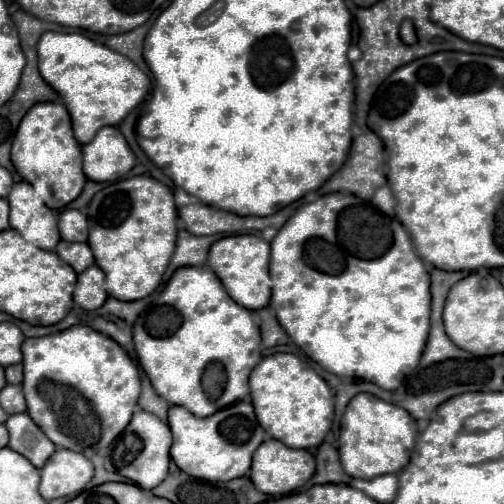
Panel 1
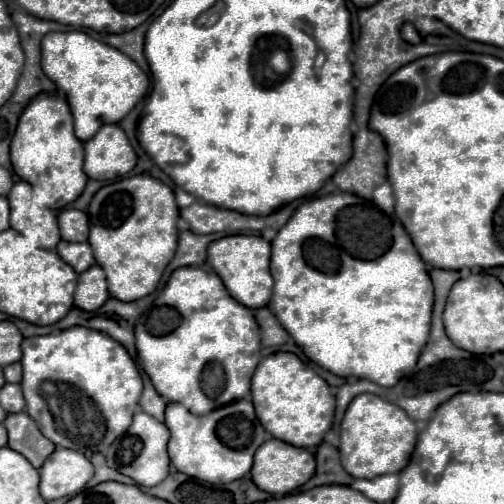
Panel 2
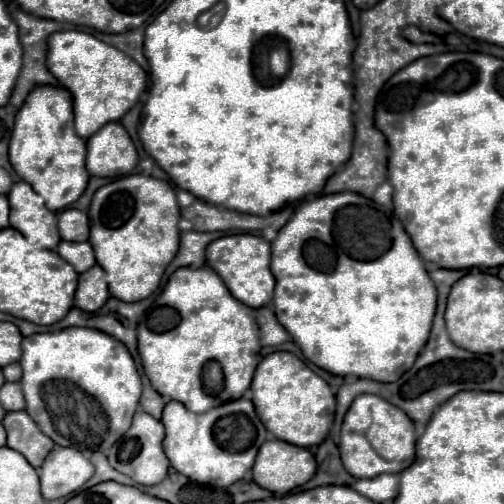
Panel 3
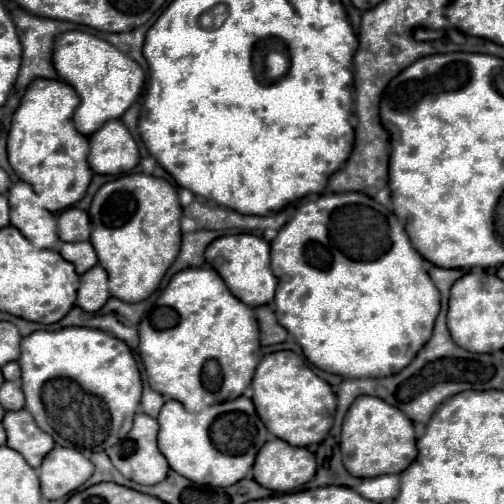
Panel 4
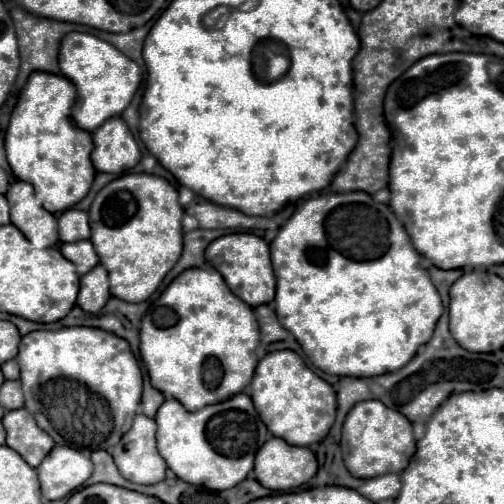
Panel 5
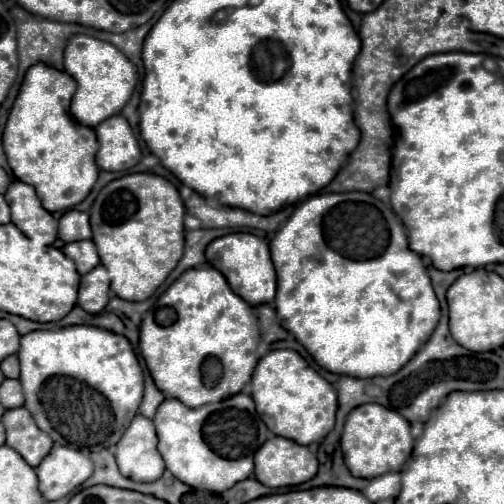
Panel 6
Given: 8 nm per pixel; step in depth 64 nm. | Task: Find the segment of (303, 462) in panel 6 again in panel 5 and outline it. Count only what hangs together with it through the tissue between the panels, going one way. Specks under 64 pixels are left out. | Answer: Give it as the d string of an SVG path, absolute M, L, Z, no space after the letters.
M270 438L260 452L256 454L256 464L254 464L254 476L256 480L270 490L292 490L302 484L306 484L314 474L316 474L316 456L312 454L310 448L300 448L300 446L290 446L288 442L280 438Z

